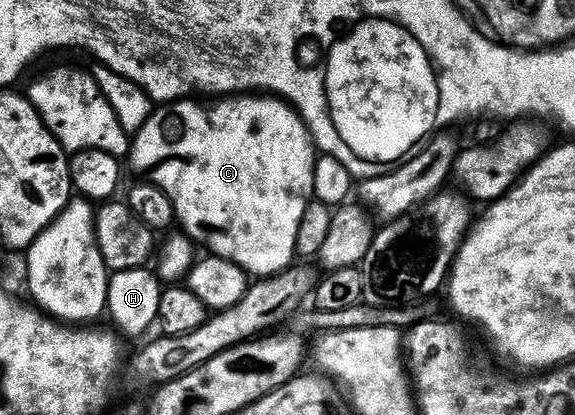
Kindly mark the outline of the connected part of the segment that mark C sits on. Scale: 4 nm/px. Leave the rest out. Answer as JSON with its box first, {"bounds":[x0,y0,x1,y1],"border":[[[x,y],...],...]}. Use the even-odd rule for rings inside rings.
{"bounds":[126,95,318,279],"border":[[[228,95],[223,99],[216,99],[213,105],[203,105],[203,100],[200,99],[185,99],[183,101],[175,102],[171,107],[160,107],[157,108],[150,115],[150,119],[146,119],[146,123],[138,132],[131,138],[130,141],[130,152],[126,158],[127,164],[132,164],[132,169],[136,173],[141,173],[141,178],[147,179],[151,184],[156,185],[165,195],[170,199],[170,203],[174,203],[174,211],[176,212],[176,220],[179,228],[183,232],[187,233],[193,241],[196,242],[197,246],[203,247],[204,245],[208,248],[207,252],[214,257],[221,257],[226,259],[230,263],[234,263],[238,267],[242,267],[244,272],[251,275],[256,279],[263,279],[265,277],[275,277],[278,273],[283,273],[285,269],[293,268],[294,262],[297,260],[296,255],[296,244],[298,243],[298,223],[302,223],[302,215],[306,215],[306,207],[314,199],[314,171],[316,170],[316,163],[318,160],[318,150],[313,142],[312,134],[309,133],[308,129],[304,126],[304,121],[300,118],[300,114],[288,104],[287,101],[275,96],[275,95]]]}

